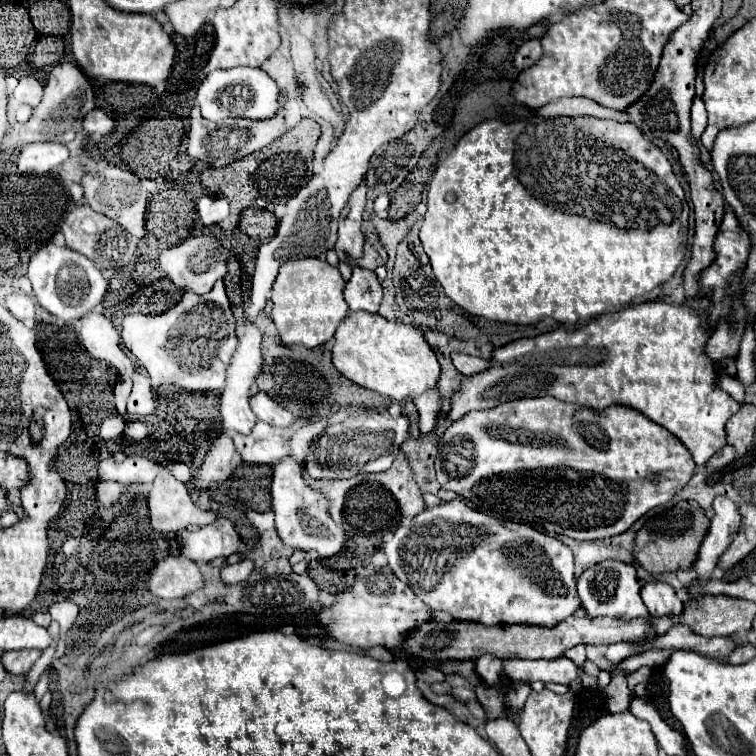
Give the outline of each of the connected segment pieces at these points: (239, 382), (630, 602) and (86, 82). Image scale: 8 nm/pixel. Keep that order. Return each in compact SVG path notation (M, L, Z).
M244 313L242 317L246 319L244 323L244 333L240 333L240 343L236 353L232 355L232 361L228 365L228 377L226 377L226 387L220 393L220 415L224 419L224 427L228 431L238 431L238 433L248 433L254 423L256 415L250 409L250 387L256 381L256 377L262 371L262 331L252 323L260 313Z
M602 561L582 573L578 577L578 597L582 607L590 617L616 617L616 619L646 619L650 623L650 615L640 599L640 581L636 577L636 569L630 563L622 561Z
M72 63L56 65L50 75L48 83L44 87L44 97L38 107L34 107L34 113L28 123L22 125L20 137L22 143L34 143L34 141L56 141L56 143L68 143L76 137L76 133L82 129L82 117L94 107L94 91L90 79Z

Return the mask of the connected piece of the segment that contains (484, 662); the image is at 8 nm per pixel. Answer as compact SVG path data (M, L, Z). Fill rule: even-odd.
M482 655L480 659L476 659L476 673L480 675L480 679L482 679L486 685L496 685L496 683L500 683L502 677L504 677L502 659L490 657L490 655Z

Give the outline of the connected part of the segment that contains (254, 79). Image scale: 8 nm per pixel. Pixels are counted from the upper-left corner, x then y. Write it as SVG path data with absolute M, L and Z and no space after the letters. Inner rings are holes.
M234 67L226 71L212 71L202 81L196 93L196 105L202 115L210 121L222 121L228 117L246 117L246 119L266 119L278 109L278 85L262 71L252 67Z

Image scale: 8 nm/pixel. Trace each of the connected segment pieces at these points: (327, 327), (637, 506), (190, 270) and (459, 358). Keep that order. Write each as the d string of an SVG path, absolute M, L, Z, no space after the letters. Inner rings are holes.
M322 259L286 261L272 289L272 319L284 345L304 345L308 349L324 345L348 315L348 305L342 295L344 285L338 267L332 267Z
M536 397L536 399L516 399L510 403L502 403L492 409L484 411L470 411L462 419L454 421L442 435L442 445L438 445L438 457L436 457L436 475L438 483L444 489L450 489L470 503L478 507L478 511L484 511L486 515L498 517L498 519L510 519L516 523L526 523L538 531L548 531L556 535L568 535L578 541L588 541L588 539L602 539L610 535L624 533L636 519L640 519L646 511L652 507L668 503L694 475L694 459L690 457L690 451L674 437L672 433L666 433L660 425L654 425L652 421L646 421L642 413L634 413L632 409L622 409L622 405L612 405L610 409L604 411L590 411L586 407L574 405L574 403L564 403L554 397Z
M202 235L202 237L192 237L188 241L184 241L182 245L162 251L160 253L160 267L178 289L192 291L196 295L204 295L212 289L212 285L218 279L226 277L226 255L222 253L220 243L212 235ZM216 255L218 255L218 259L216 259Z
M462 353L452 355L452 363L454 363L454 367L456 367L462 375L466 375L466 377L476 375L476 373L482 373L482 371L486 371L486 369L490 367L490 363L488 363L486 359L482 359L482 357L472 357L472 355L462 355Z

